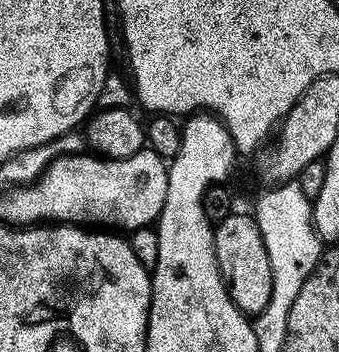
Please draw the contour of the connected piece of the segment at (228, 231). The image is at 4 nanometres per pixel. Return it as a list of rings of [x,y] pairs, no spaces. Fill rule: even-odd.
[[[233,211],[226,219],[215,222],[214,230],[213,245],[217,265],[230,299],[245,315],[261,313],[266,303],[270,303],[272,272],[270,255],[266,255],[266,243],[262,243],[262,235],[256,226],[255,216],[248,214],[247,217],[240,211]]]

